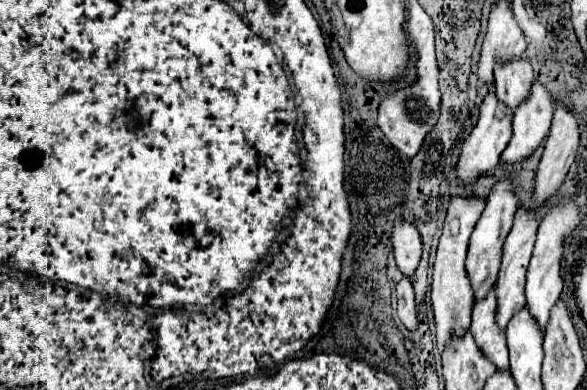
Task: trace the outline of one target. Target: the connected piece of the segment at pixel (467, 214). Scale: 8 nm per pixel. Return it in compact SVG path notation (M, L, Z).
M455 195L451 197L447 219L443 225L443 235L437 247L437 259L433 267L433 315L435 315L435 329L437 329L437 345L443 351L445 341L451 335L463 335L471 323L471 309L473 309L473 291L469 283L469 275L465 271L465 257L471 231L479 221L485 207L485 199L477 195Z

